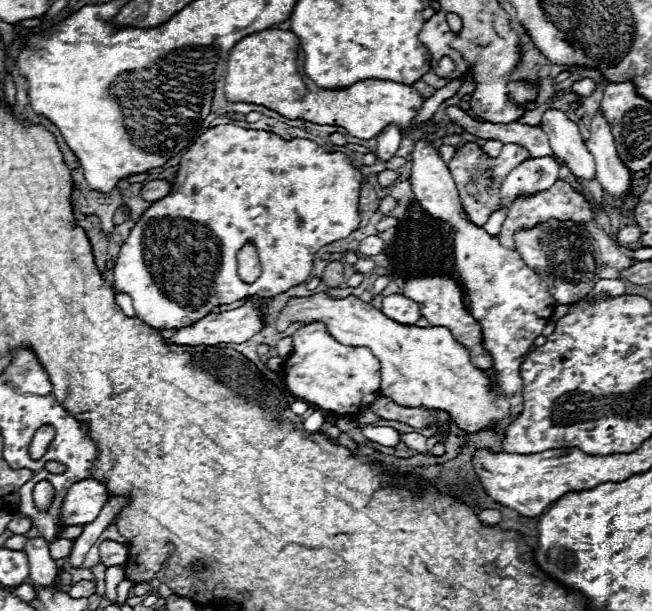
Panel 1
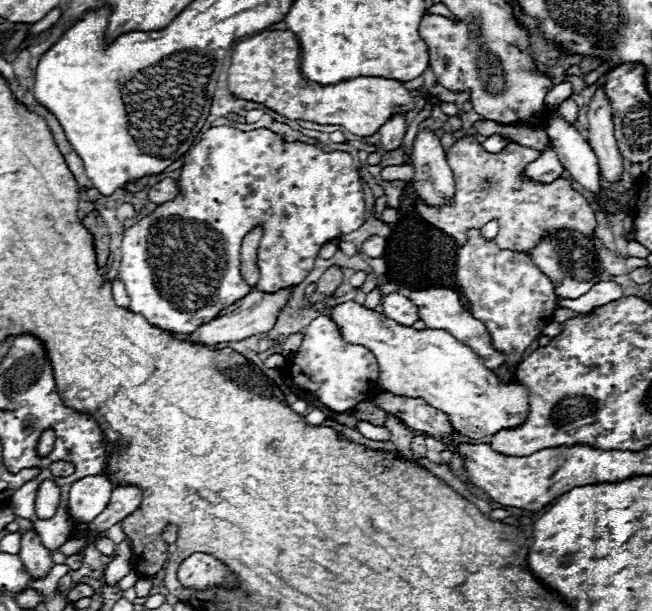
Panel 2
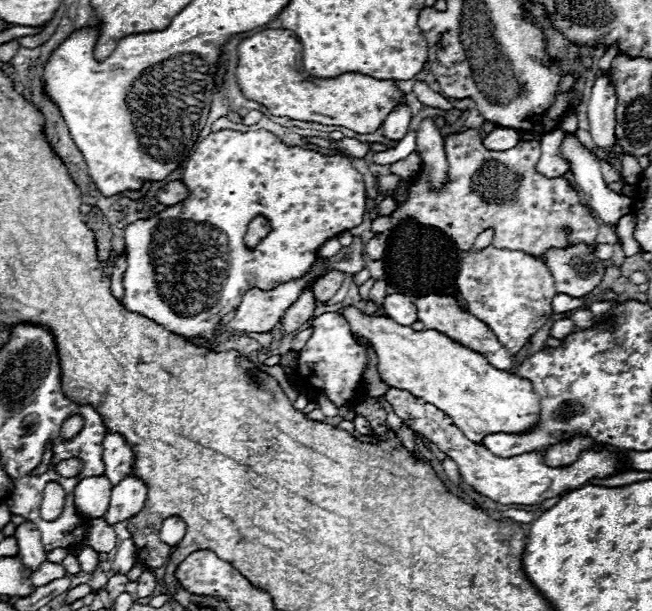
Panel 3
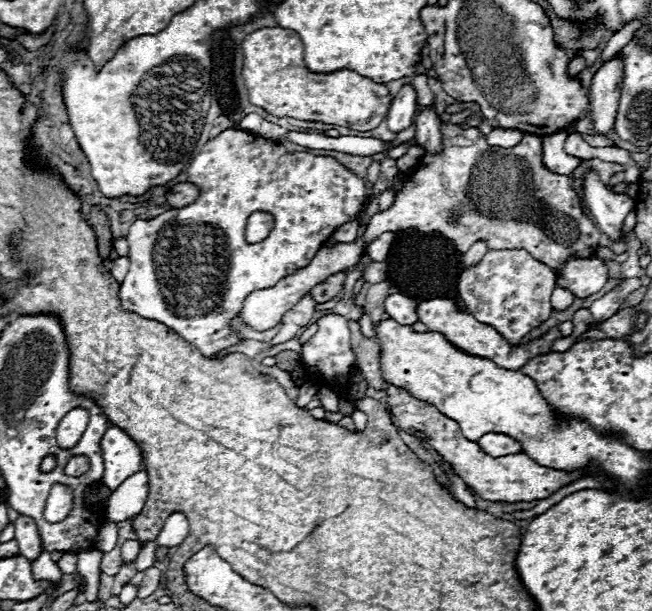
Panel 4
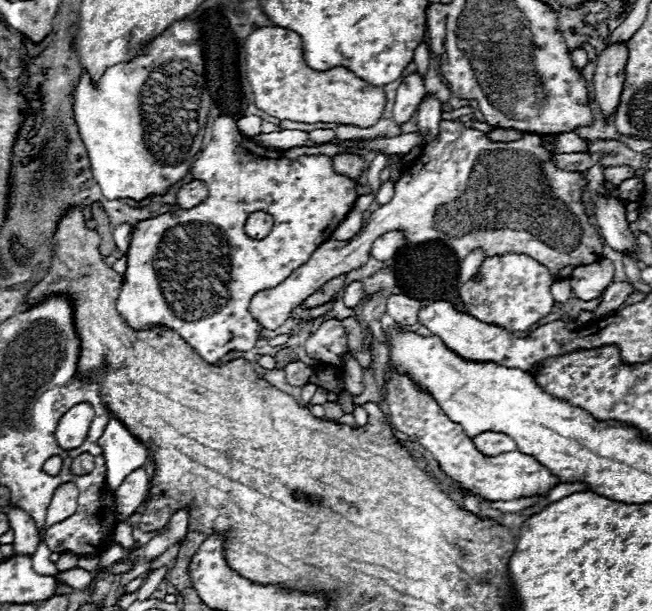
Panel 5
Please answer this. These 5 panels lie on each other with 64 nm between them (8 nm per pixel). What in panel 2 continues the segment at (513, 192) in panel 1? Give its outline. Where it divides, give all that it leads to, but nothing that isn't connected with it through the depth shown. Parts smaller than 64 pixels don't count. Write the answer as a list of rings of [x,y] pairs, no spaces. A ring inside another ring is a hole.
[[[548,146],[548,148],[540,154],[538,160],[534,160],[530,166],[526,166],[526,172],[524,172],[524,174],[526,174],[528,178],[532,178],[532,180],[550,184],[550,182],[554,182],[556,178],[560,178],[562,172],[564,172],[562,162],[558,160],[554,148]]]

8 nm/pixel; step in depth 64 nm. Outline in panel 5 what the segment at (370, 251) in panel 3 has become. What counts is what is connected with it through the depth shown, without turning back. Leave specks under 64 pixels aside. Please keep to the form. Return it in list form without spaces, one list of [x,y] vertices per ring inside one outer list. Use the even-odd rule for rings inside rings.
[[[390,230],[386,234],[382,234],[374,244],[372,244],[372,256],[376,260],[390,260],[392,256],[396,256],[400,250],[404,250],[408,246],[406,236],[402,230]]]

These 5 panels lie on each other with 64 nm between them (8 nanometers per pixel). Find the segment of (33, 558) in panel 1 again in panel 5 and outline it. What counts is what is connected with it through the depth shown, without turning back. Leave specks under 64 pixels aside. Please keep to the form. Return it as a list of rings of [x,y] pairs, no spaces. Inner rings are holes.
[[[12,506],[8,512],[8,522],[10,522],[10,530],[14,532],[14,550],[18,554],[26,554],[32,556],[36,546],[38,546],[38,528],[34,524],[34,520],[20,508]]]

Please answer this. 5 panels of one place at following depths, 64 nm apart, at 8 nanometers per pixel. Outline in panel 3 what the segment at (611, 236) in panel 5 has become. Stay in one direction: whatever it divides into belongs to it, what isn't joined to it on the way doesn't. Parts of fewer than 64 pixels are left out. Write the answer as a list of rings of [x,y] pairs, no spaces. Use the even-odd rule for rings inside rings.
[[[566,134],[564,142],[562,142],[562,154],[564,158],[570,162],[570,170],[574,172],[576,176],[576,182],[578,182],[578,192],[582,194],[582,200],[584,204],[592,210],[592,214],[596,214],[606,226],[614,228],[618,224],[618,220],[626,214],[630,214],[632,210],[632,198],[628,196],[622,196],[622,194],[616,194],[612,192],[606,182],[602,180],[602,174],[600,174],[600,164],[598,164],[598,158],[590,154],[590,150],[586,150],[578,138],[574,134]]]

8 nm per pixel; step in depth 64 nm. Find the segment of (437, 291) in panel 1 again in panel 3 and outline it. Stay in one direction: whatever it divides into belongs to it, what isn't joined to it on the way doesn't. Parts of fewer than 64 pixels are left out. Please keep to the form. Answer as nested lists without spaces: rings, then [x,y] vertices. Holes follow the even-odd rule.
[[[430,294],[430,296],[416,298],[414,304],[418,306],[418,320],[424,322],[424,326],[426,326],[428,330],[438,330],[438,332],[450,336],[454,342],[458,342],[458,344],[462,344],[462,346],[466,346],[466,348],[470,348],[470,350],[474,350],[474,352],[478,352],[478,354],[482,354],[482,356],[486,356],[486,360],[488,360],[494,368],[498,368],[498,370],[510,370],[510,368],[516,364],[516,356],[508,354],[508,350],[498,342],[498,338],[494,336],[494,332],[492,332],[484,322],[480,322],[480,320],[474,318],[472,314],[464,312],[464,310],[458,306],[458,302],[456,302],[454,296]]]

